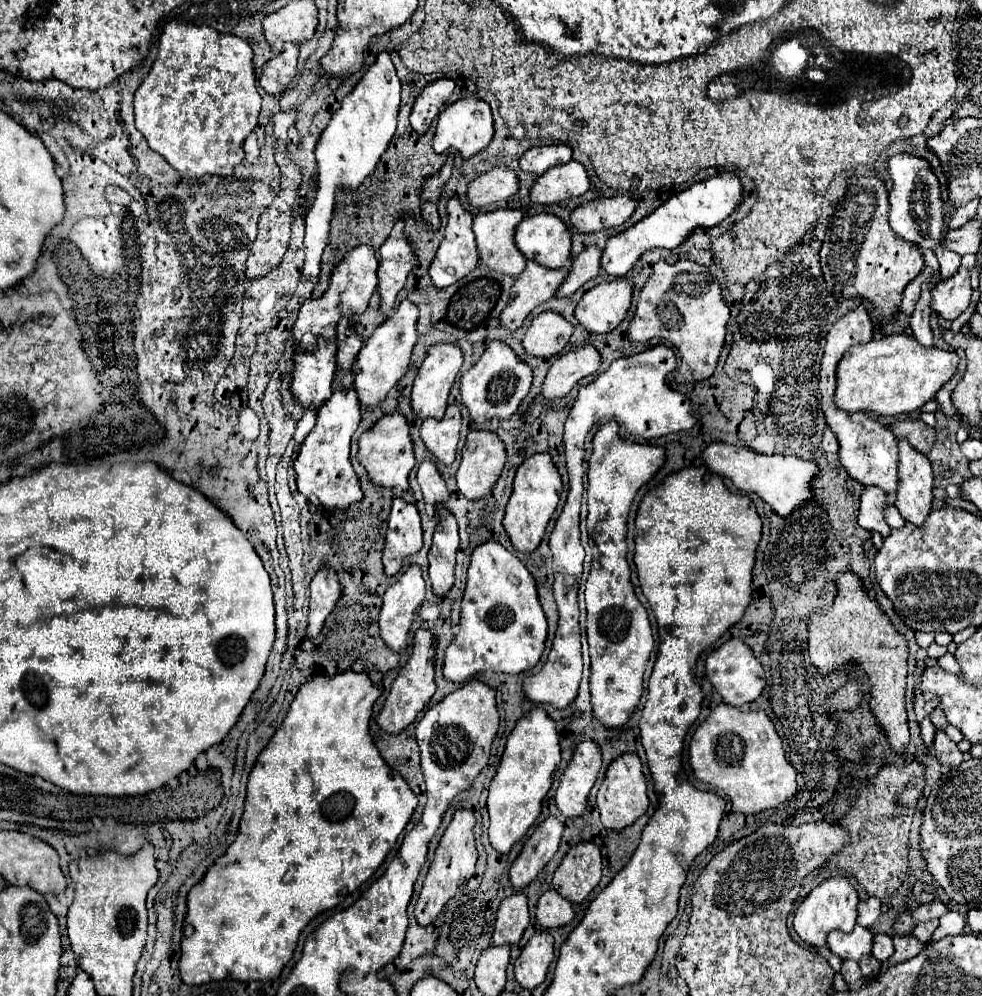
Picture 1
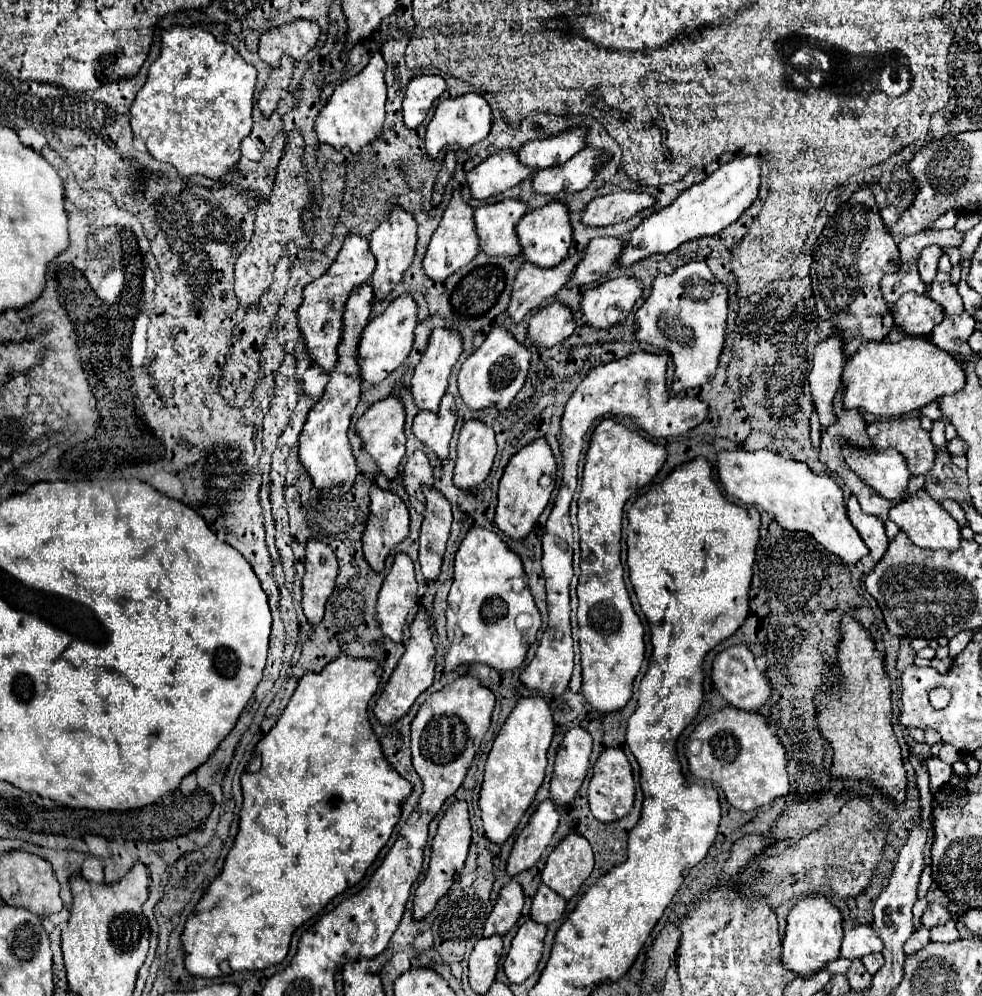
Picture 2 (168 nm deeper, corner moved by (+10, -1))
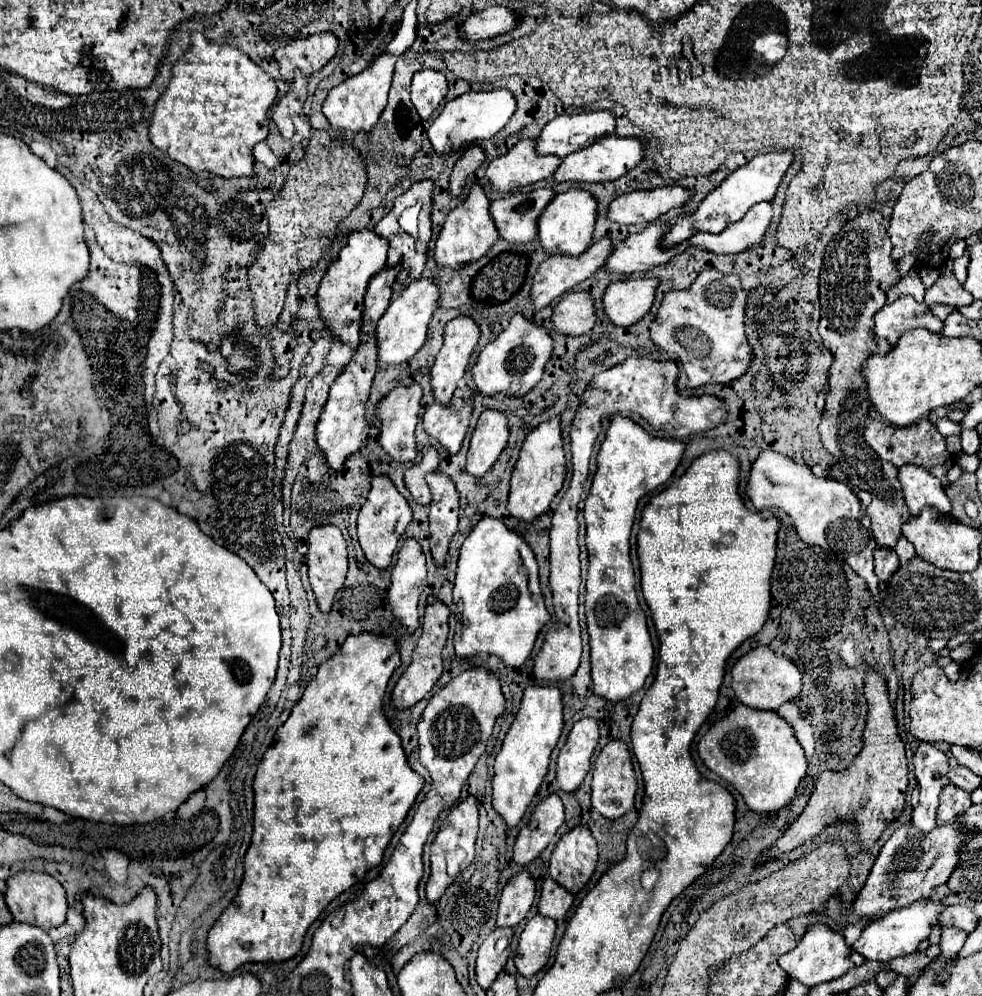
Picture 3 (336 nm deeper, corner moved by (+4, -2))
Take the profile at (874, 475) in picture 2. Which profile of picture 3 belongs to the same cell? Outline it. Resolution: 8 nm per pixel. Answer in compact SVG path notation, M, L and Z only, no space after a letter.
M904 465L898 469L898 481L912 515L918 515L924 505L934 505L942 515L950 517L950 501L942 489L940 479L916 465Z

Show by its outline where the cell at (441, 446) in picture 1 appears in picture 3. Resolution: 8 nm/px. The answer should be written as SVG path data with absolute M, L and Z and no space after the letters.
M460 385L450 401L450 407L440 407L438 403L430 405L422 417L424 431L438 439L450 455L456 455L462 447L468 423L472 413L472 391L466 385Z

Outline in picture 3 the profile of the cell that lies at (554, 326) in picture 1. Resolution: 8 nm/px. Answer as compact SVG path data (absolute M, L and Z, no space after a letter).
M568 293L568 297L562 297L552 313L554 329L562 335L584 335L588 333L594 323L594 303L588 293Z

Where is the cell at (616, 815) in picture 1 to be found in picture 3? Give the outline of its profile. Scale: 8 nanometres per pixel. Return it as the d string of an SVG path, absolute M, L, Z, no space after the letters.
M610 741L598 755L594 765L594 777L592 777L592 807L606 819L618 819L622 817L632 805L634 795L638 789L638 781L634 775L630 751L624 745L624 741Z

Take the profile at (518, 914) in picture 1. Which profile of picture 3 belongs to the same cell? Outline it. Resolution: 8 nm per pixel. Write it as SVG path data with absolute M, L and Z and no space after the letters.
M526 871L514 875L500 895L498 927L516 927L530 911L534 895L536 895L534 879Z

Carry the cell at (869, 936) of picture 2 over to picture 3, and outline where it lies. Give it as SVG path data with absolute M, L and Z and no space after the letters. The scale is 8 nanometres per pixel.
M918 901L918 903L912 903L908 907L902 907L902 909L896 909L888 915L884 915L882 919L876 919L872 921L860 935L860 939L852 945L854 951L858 951L860 955L864 955L866 959L870 961L890 961L894 957L900 957L900 955L908 955L908 953L914 953L920 945L920 941L924 941L930 933L930 927L932 925L938 925L938 917L940 917L940 909L944 909L946 905L944 903L934 903L934 901Z

